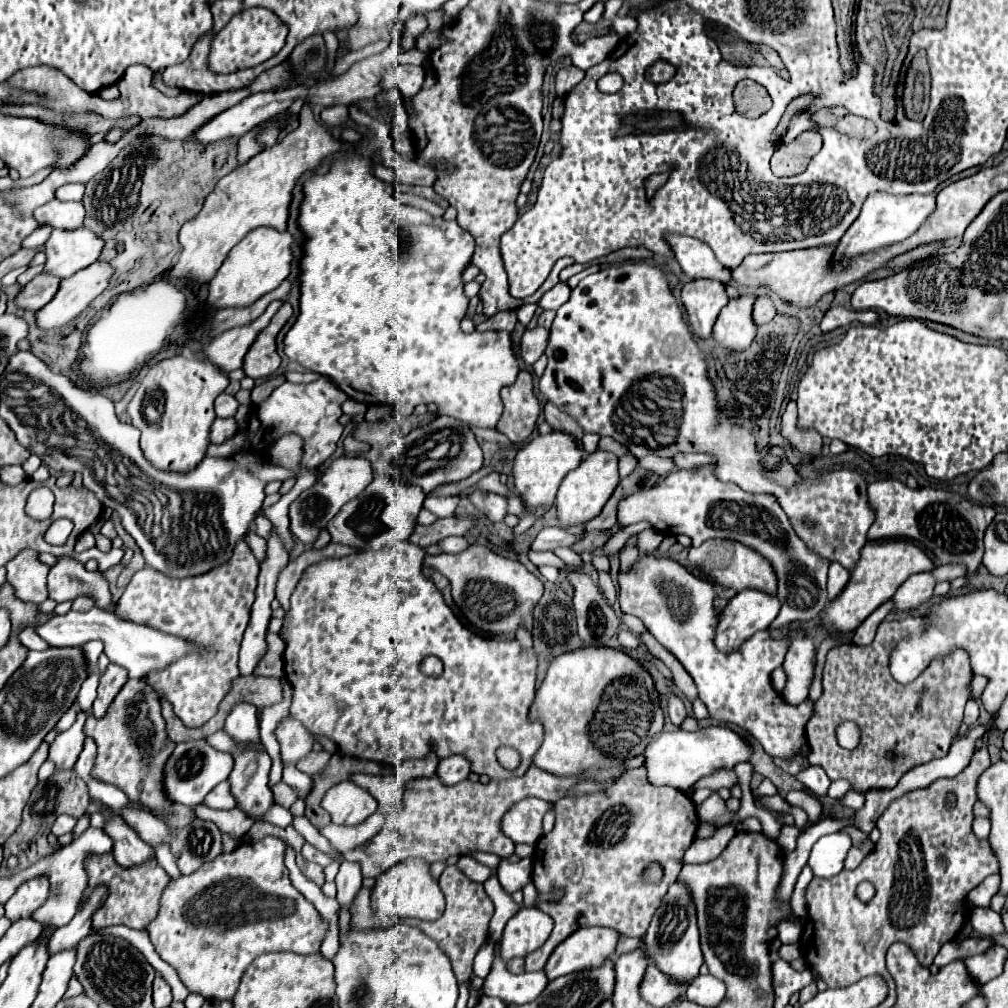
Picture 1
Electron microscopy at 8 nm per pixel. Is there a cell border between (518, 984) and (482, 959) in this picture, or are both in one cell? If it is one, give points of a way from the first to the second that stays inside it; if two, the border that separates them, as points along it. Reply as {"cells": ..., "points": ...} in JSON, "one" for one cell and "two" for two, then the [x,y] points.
{"cells":"two","points":[[485,979],[487,978],[487,975],[489,975],[490,973],[495,953]]}

